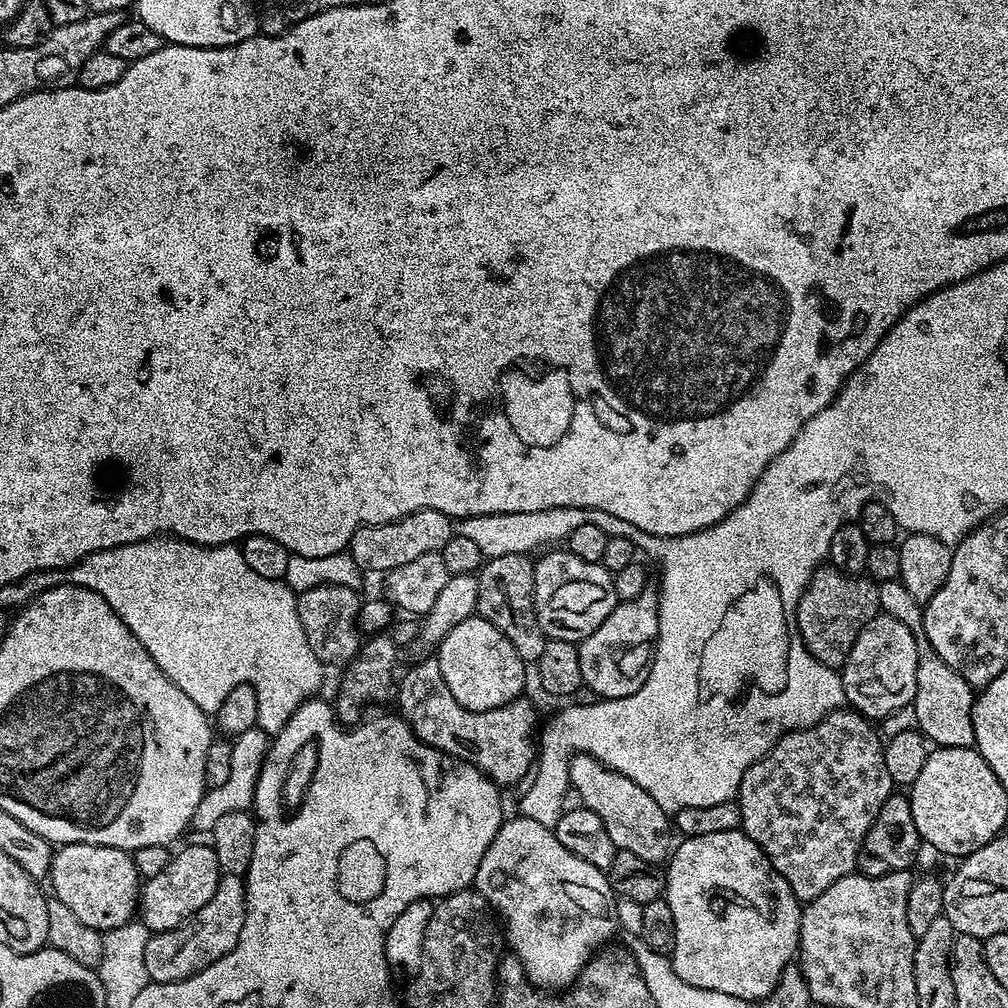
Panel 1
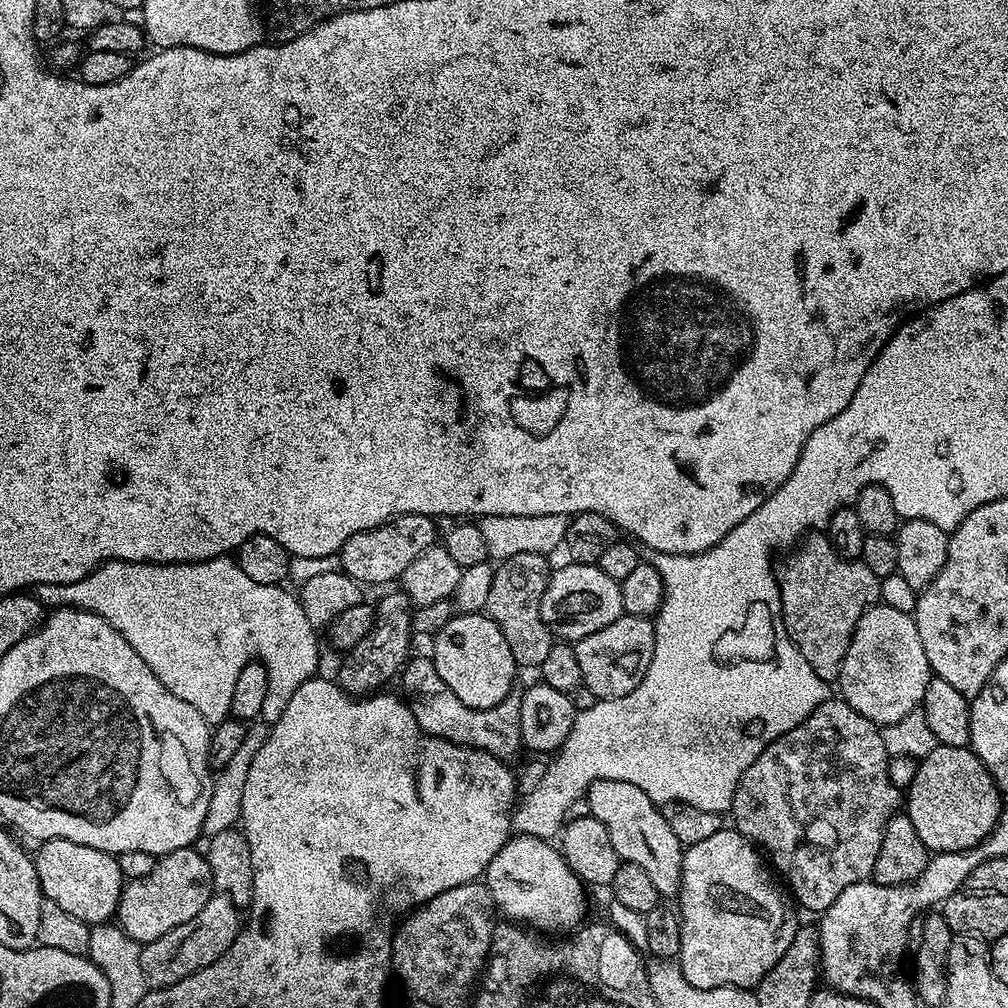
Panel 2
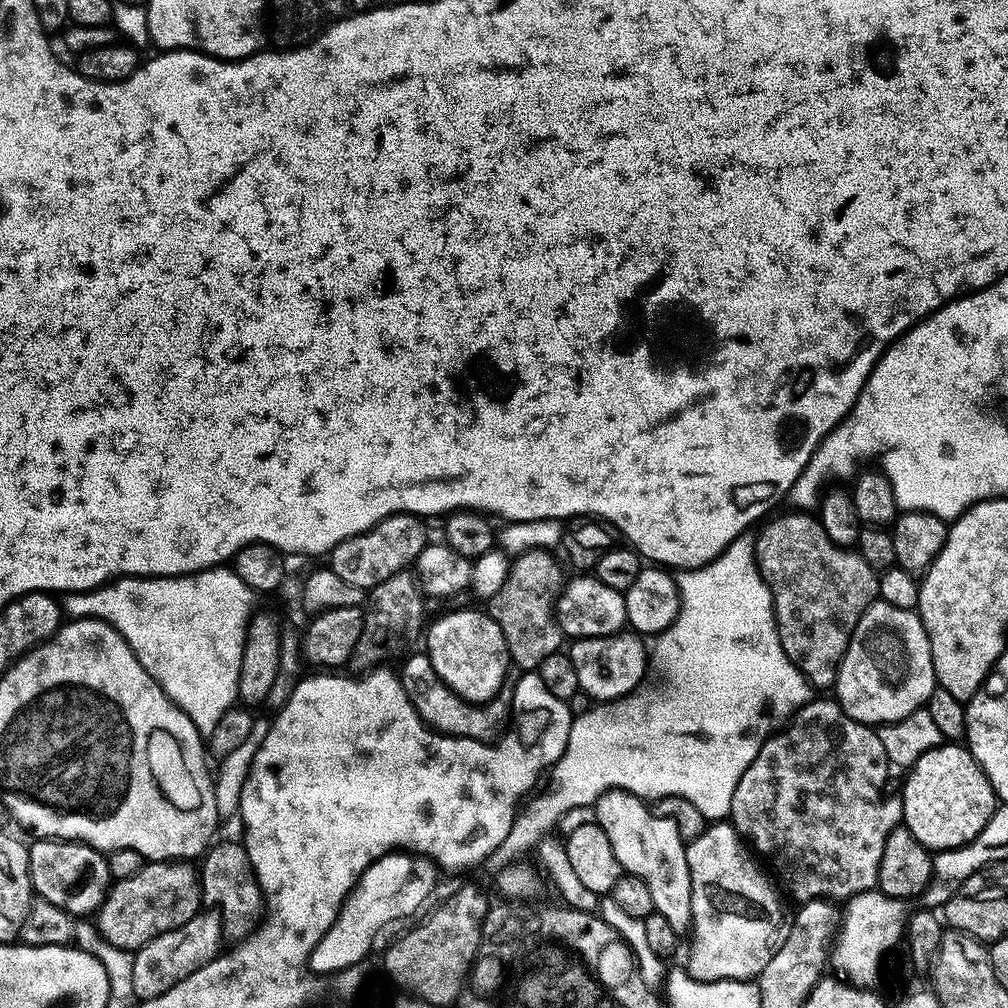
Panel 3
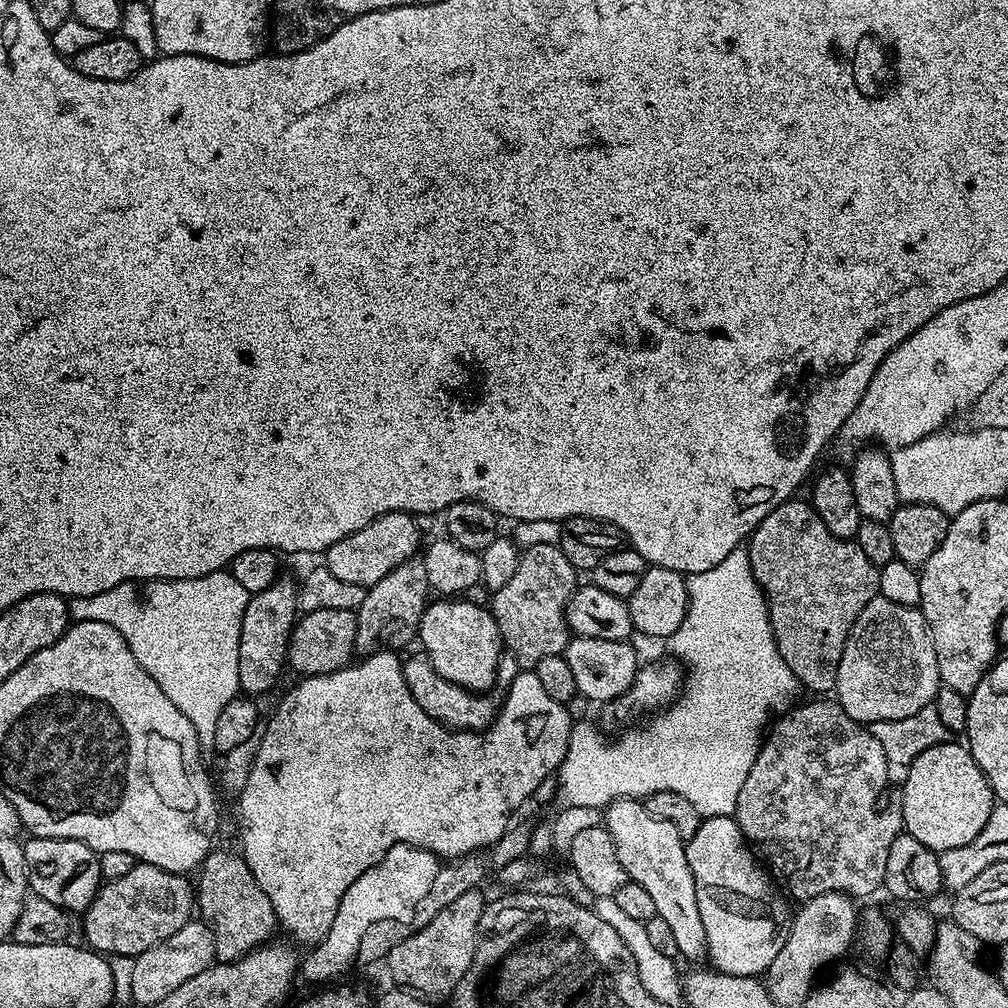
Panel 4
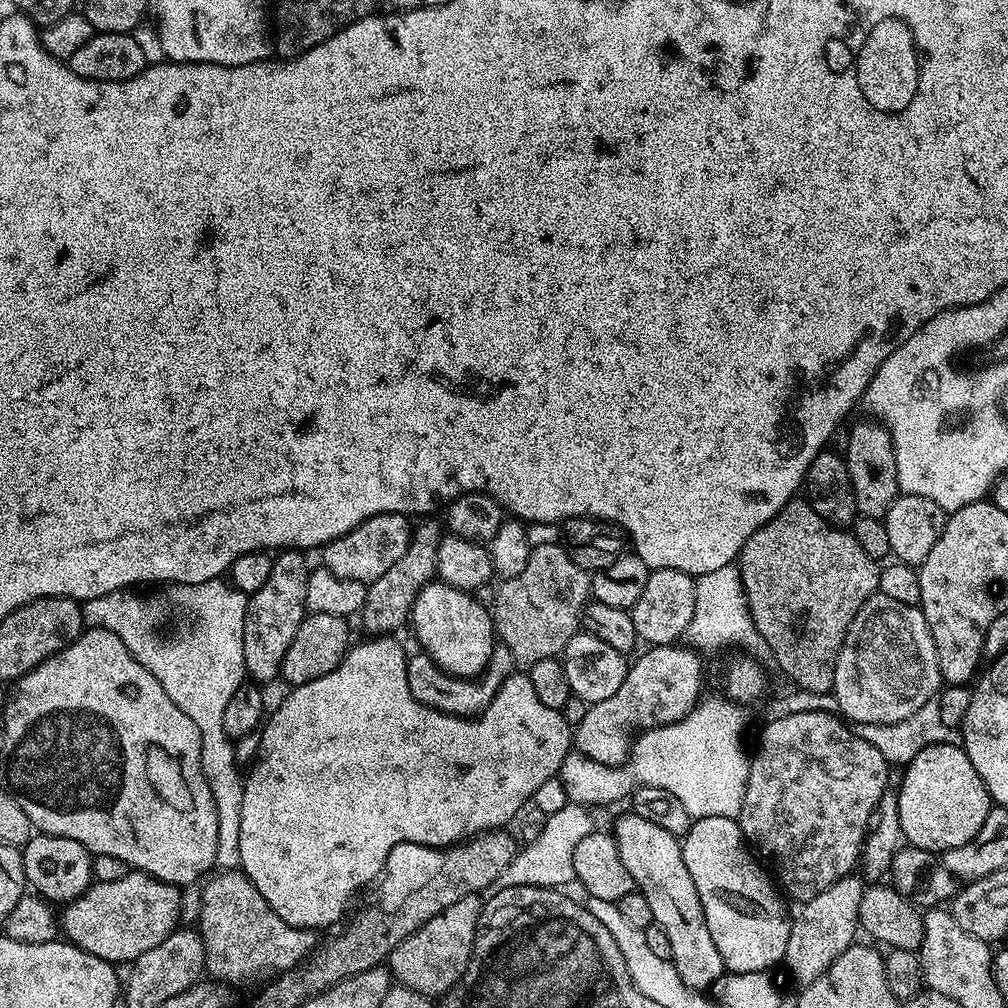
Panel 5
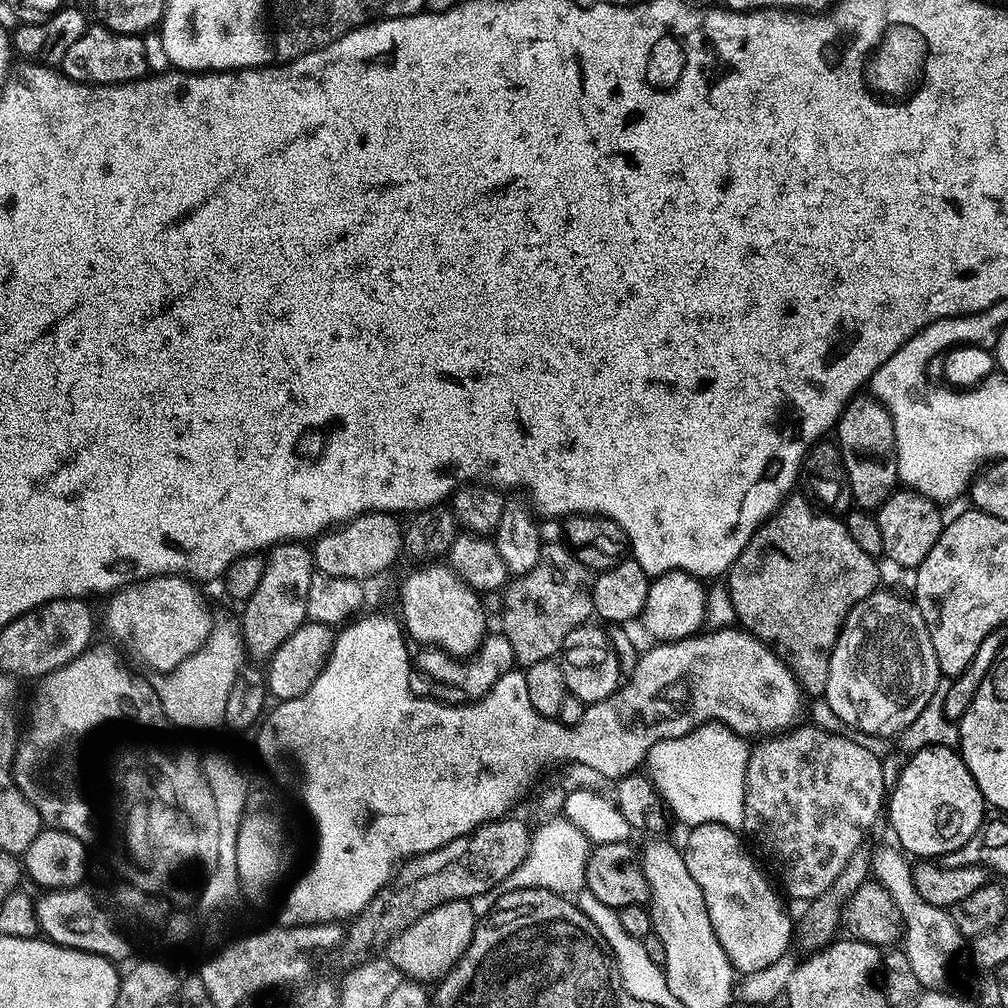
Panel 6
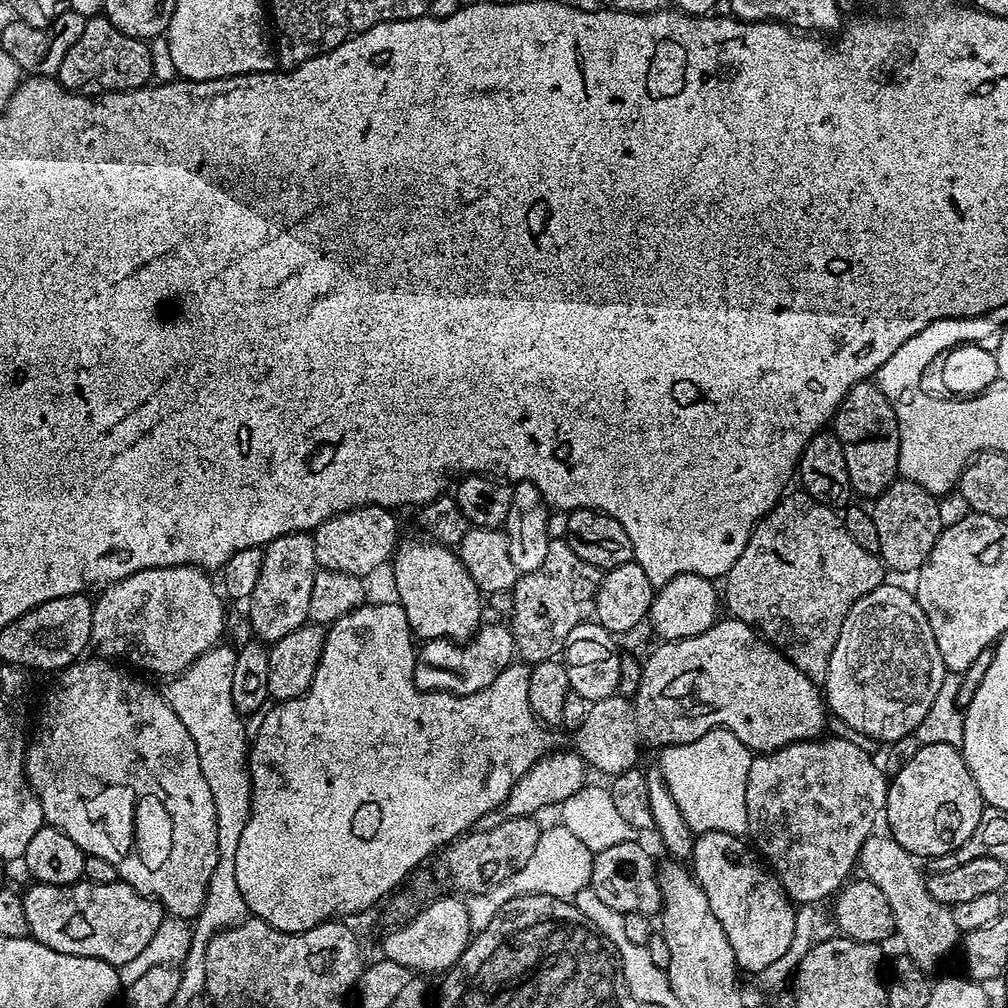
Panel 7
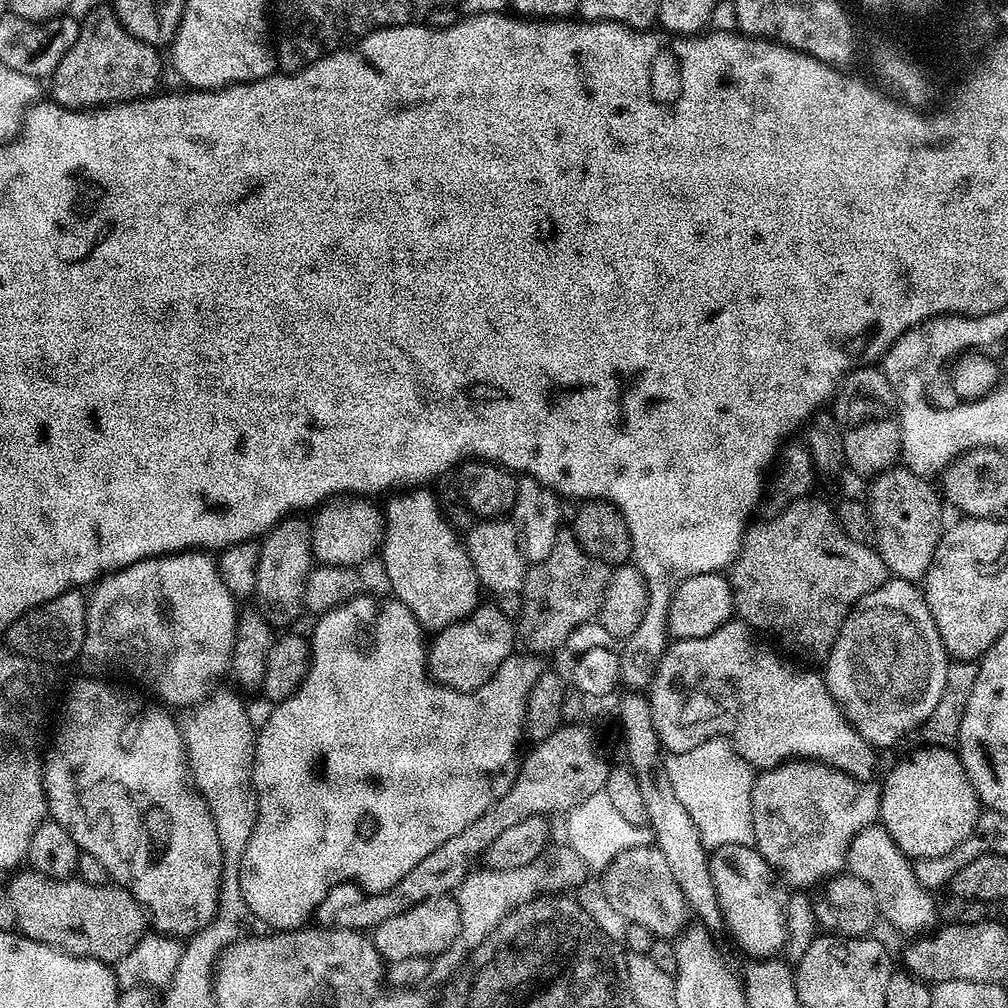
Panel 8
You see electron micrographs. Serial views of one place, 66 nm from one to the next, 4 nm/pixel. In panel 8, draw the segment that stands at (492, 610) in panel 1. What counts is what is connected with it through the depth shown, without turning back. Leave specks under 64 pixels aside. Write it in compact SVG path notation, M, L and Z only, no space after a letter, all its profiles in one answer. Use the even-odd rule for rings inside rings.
M561 531L554 542L554 550L540 564L527 569L522 589L524 601L518 619L518 632L536 654L555 653L570 638L580 624L595 621L600 614L602 598L608 585L609 565L598 558L590 558L573 538L571 531Z

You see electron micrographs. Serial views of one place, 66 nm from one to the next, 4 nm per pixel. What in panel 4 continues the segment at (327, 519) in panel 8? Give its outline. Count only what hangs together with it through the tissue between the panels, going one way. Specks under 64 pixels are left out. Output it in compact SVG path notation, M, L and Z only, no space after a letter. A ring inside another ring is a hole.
M387 512L362 526L362 530L334 542L334 546L323 553L323 563L330 574L342 578L342 582L354 582L354 586L362 586L365 590L373 588L382 582L382 578L386 578L386 574L390 574L390 570L417 555L421 544L420 528L416 525L416 520L415 515L406 512Z

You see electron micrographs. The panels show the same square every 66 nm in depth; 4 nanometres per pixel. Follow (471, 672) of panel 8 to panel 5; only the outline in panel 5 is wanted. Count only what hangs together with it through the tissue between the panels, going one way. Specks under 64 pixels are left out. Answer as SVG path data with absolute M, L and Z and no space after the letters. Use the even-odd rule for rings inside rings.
M497 643L496 648L492 651L492 657L487 668L475 678L451 676L449 672L439 668L432 661L431 656L427 654L419 655L408 656L406 678L410 682L410 694L414 694L414 698L418 702L451 716L470 717L480 715L490 706L492 699L498 694L502 682L506 682L506 678L513 675L514 672L514 661L510 650L502 643Z

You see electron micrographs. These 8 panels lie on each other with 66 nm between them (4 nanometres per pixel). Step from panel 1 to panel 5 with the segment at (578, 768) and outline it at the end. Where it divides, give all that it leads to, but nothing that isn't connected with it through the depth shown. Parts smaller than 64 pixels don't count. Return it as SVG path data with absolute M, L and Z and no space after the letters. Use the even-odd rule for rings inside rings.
M631 810L625 812L625 816L617 822L614 829L622 862L626 862L626 870L630 870L630 878L634 878L638 891L646 898L646 902L650 902L650 910L654 910L655 923L666 930L673 950L671 962L678 970L682 982L686 982L686 986L693 990L711 989L716 981L725 975L724 959L722 954L718 954L718 946L714 946L714 938L710 938L710 930L706 926L694 878L690 878L690 870L686 870L686 862L682 858L681 841L674 834L670 834L670 830L662 830L662 826L646 822L646 818L642 818L638 813Z

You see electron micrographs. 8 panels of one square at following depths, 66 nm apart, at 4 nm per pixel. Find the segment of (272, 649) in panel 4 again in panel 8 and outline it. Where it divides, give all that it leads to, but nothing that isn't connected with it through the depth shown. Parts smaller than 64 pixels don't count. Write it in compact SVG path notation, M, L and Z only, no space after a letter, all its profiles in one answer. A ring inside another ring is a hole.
M289 518L275 524L269 532L259 541L260 557L258 558L258 582L254 600L257 600L258 611L269 624L279 626L279 624L292 624L299 618L300 612L305 611L304 591L308 575L312 573L314 567L314 557L312 555L312 526L307 519Z

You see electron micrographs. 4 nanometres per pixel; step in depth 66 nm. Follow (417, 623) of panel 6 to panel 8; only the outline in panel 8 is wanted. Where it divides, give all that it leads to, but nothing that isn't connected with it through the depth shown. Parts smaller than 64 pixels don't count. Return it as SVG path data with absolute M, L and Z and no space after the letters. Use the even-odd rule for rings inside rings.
M424 486L415 490L404 490L391 497L393 500L389 502L388 508L386 504L383 509L386 523L382 559L390 576L391 595L410 609L421 628L439 630L465 620L470 613L476 611L481 603L482 589L478 574L468 557L467 547L462 543L461 537L460 540L456 537L459 536L457 529L444 519L441 501L436 501L428 491Z

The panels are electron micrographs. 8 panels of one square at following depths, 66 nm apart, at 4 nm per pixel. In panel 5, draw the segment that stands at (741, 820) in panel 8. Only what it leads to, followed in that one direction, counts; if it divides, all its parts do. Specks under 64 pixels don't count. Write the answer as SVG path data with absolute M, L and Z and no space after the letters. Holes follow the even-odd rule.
M701 699L678 722L651 728L637 737L623 764L601 764L573 750L562 762L558 780L564 783L569 801L585 806L620 800L641 786L670 790L693 818L701 816L739 817L748 781L749 749L744 749L744 712L741 705L727 699Z

